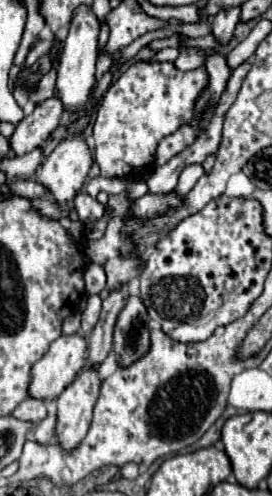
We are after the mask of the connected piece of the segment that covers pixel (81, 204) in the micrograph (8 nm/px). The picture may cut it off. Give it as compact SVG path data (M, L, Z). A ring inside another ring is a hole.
M79 191L79 193L75 195L73 205L75 205L75 211L77 211L81 223L93 223L93 221L97 221L97 219L103 215L103 211L105 211L105 207L103 207L99 201L95 201L91 195L87 195L85 191Z

